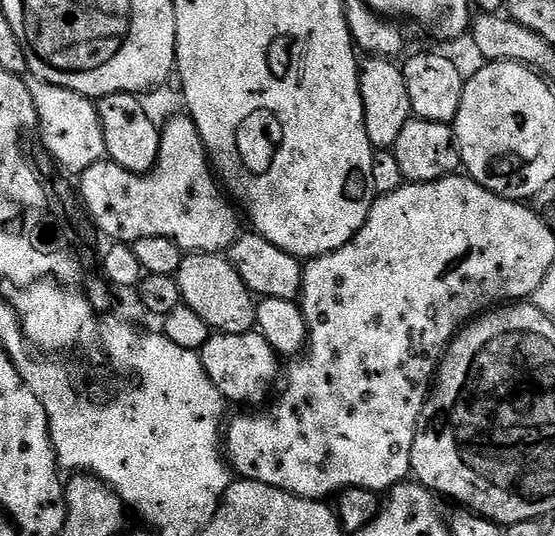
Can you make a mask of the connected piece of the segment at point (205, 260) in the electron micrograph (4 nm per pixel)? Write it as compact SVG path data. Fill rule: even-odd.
M184 253L181 268L173 276L181 288L182 305L193 308L212 331L221 334L250 334L255 330L256 295L237 276L237 268L222 253Z

